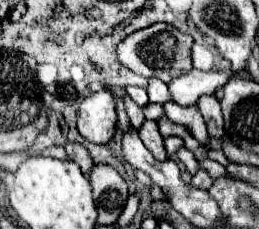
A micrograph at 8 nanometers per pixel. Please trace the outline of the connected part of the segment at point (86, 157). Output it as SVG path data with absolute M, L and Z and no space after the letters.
M70 142L70 144L66 144L66 152L68 152L68 156L82 168L82 172L84 172L86 176L90 176L92 168L94 168L94 162L92 162L90 154L86 152L86 148L82 148L80 144Z

